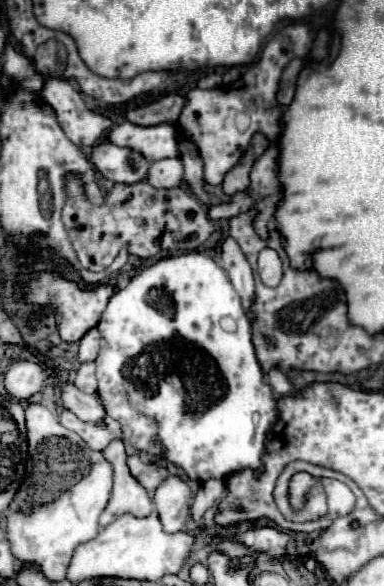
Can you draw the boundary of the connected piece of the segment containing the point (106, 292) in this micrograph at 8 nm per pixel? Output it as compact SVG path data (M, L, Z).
M41 273L39 279L29 283L29 293L27 301L39 303L39 305L49 305L45 311L57 311L65 317L65 341L79 341L91 327L95 327L107 307L107 301L111 299L113 289L109 285L99 285L95 289L81 289L77 283L65 281L61 275L55 273Z

